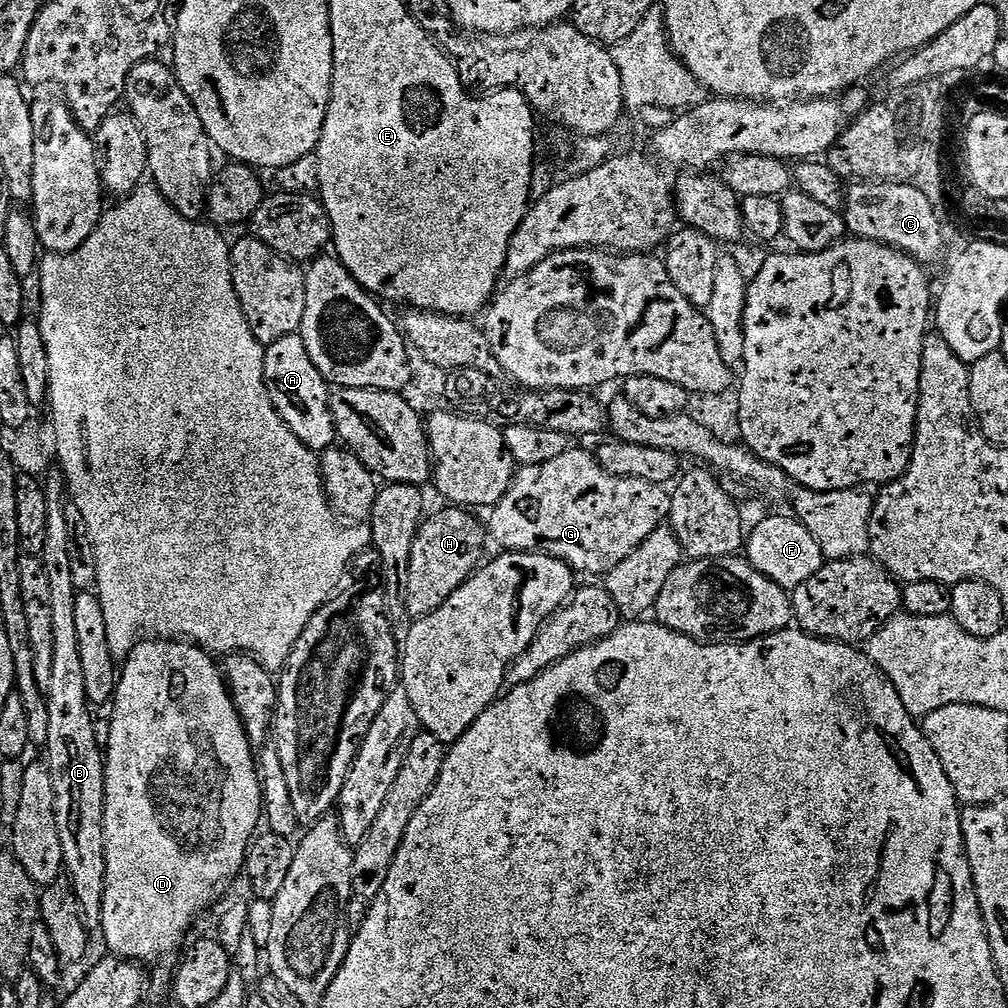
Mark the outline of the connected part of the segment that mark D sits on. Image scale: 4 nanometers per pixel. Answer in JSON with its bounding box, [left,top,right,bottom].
[99,638,264,966]

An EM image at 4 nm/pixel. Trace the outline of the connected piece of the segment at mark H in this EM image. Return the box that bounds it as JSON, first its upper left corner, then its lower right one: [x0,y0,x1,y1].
[406,506,486,617]

